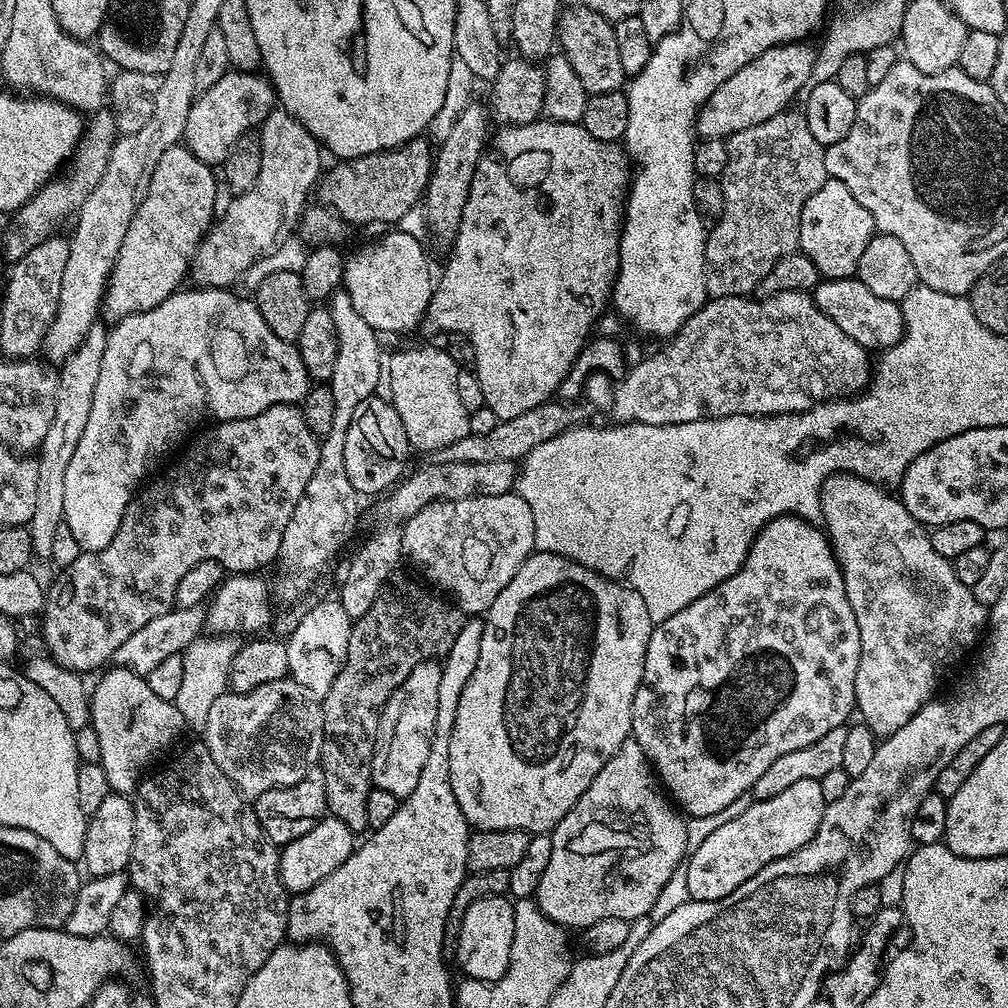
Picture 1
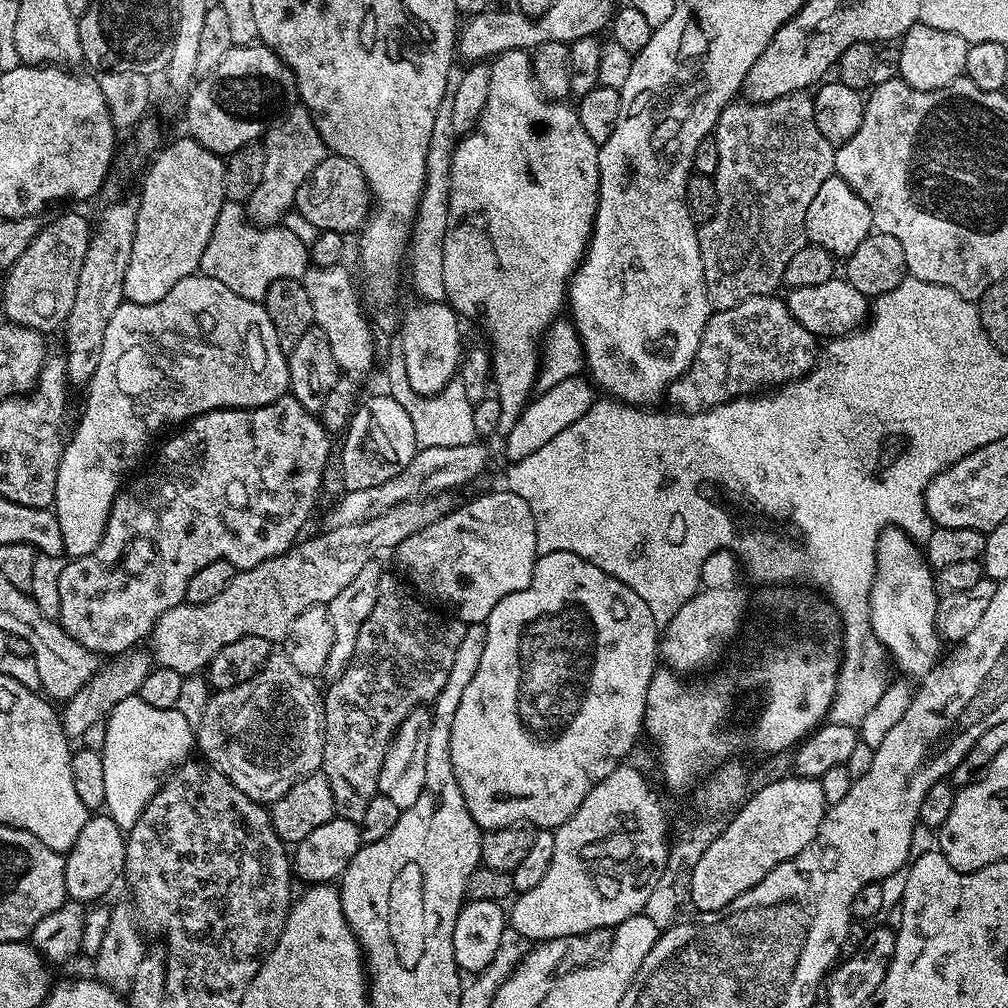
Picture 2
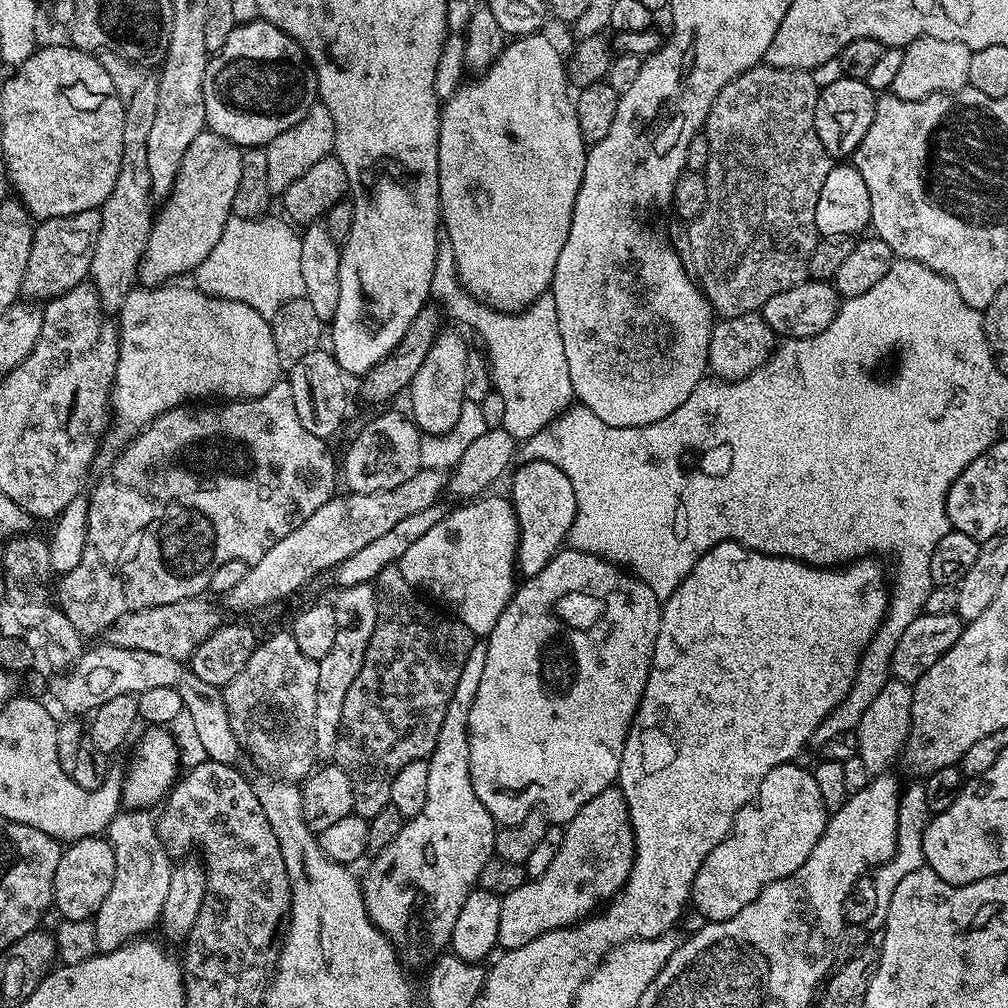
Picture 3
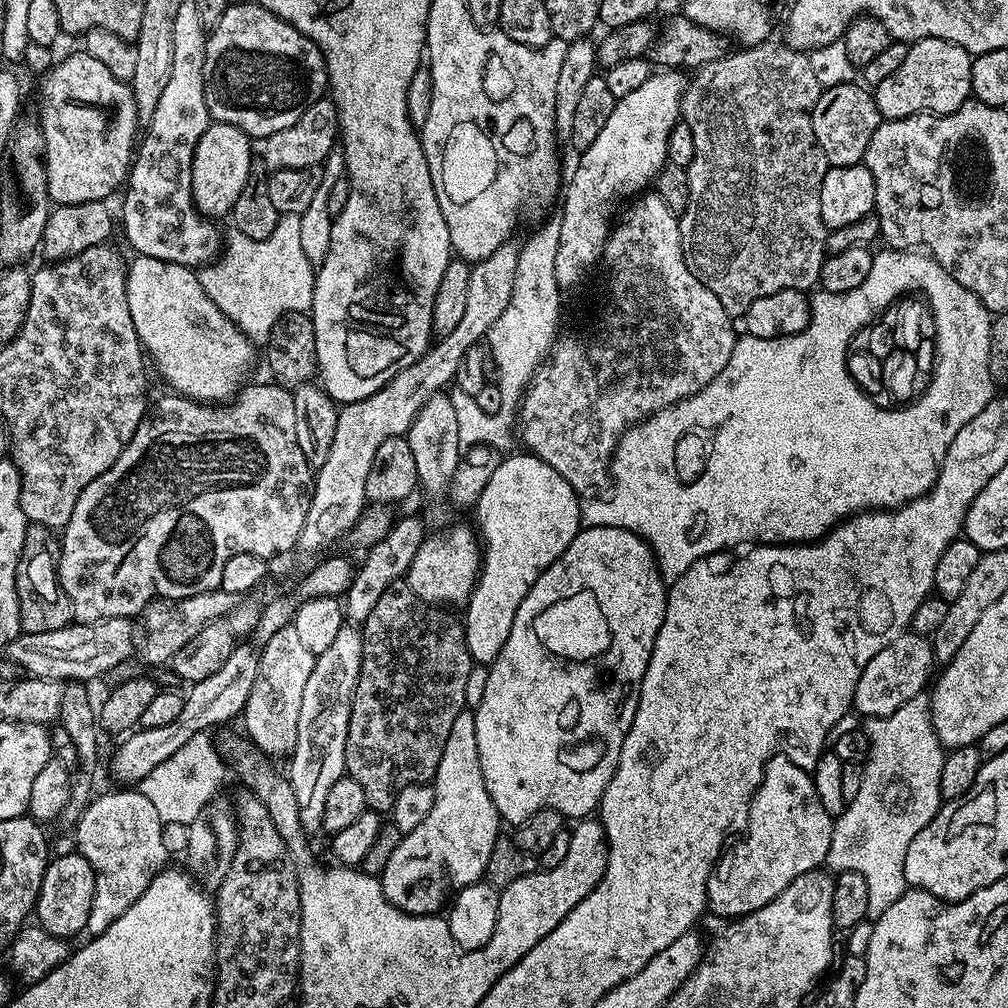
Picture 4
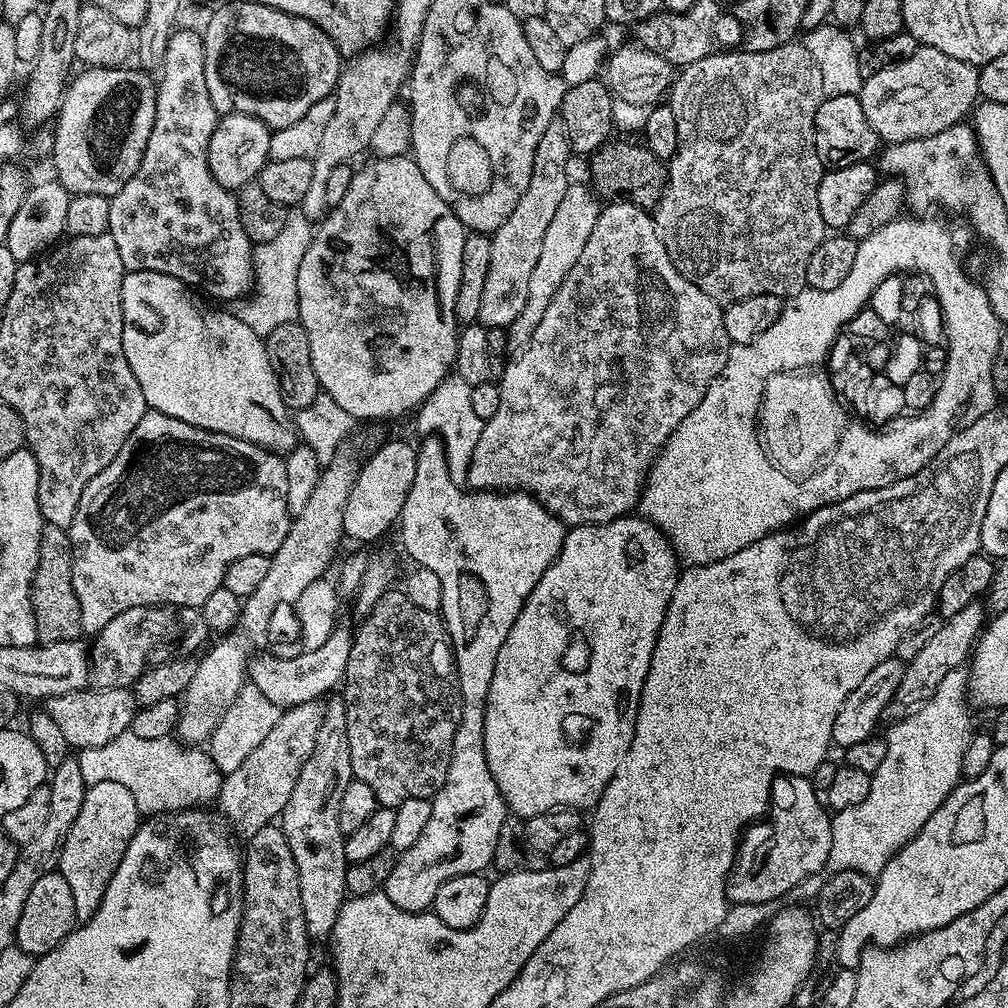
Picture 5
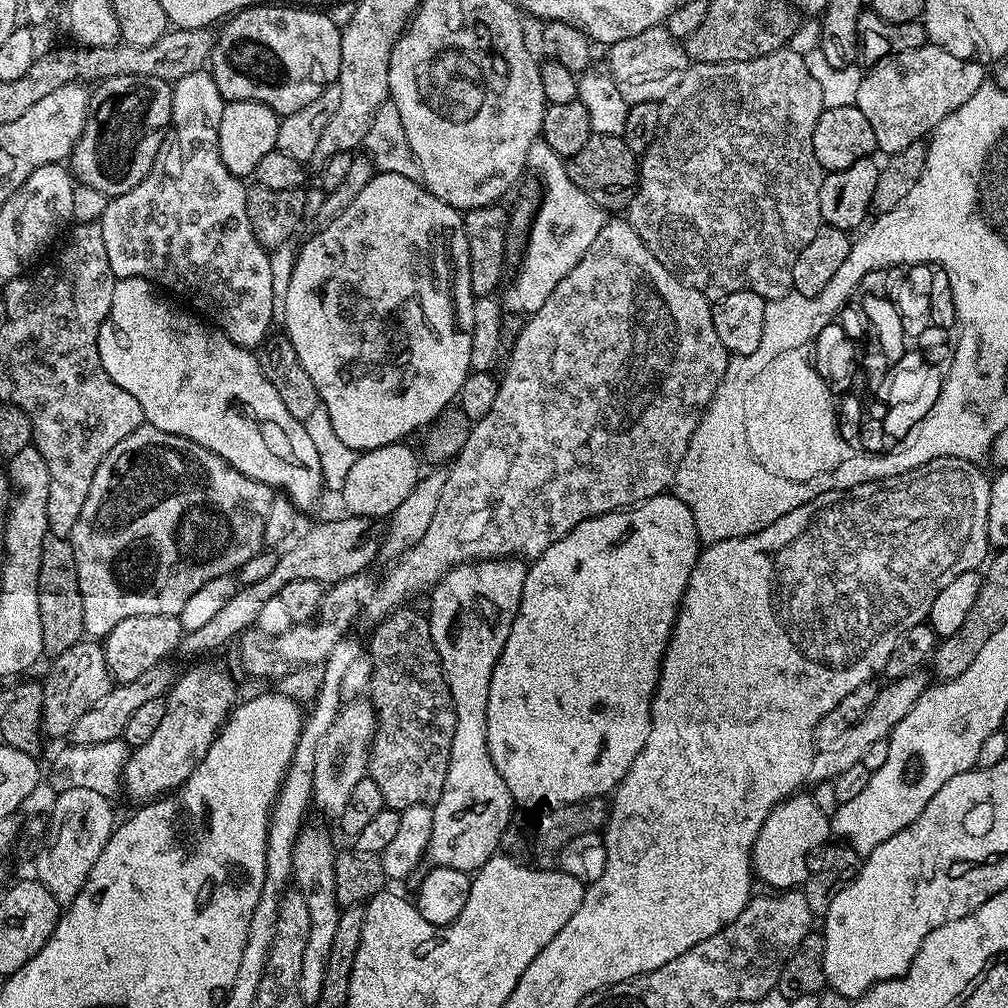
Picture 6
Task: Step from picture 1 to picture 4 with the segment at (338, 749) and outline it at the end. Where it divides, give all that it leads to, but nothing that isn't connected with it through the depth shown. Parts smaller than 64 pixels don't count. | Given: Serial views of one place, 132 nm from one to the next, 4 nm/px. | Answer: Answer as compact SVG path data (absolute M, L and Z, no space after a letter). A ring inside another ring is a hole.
M397 582L386 586L374 610L362 623L362 666L350 710L344 770L362 786L364 803L373 812L391 813L394 798L408 784L435 781L450 726L461 719L474 661L466 646L463 623L448 612L451 611L418 598L407 582Z

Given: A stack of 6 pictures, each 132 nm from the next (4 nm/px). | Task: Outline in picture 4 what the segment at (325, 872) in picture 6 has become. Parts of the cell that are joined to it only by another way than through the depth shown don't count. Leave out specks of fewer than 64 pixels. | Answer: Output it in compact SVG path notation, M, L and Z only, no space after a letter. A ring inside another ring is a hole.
M359 627L338 630L334 642L316 658L316 665L302 689L302 706L298 706L298 738L287 761L286 775L298 801L298 818L305 833L321 831L322 810L326 810L326 794L338 778L346 775L346 734L350 726L350 710L358 674L362 666L364 633Z

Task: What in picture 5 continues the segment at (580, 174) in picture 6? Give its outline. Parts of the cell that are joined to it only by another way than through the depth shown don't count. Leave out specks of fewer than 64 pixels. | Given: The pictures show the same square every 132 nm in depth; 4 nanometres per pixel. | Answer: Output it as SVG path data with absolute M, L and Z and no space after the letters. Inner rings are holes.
M609 139L597 152L592 153L588 172L592 175L590 188L601 201L625 200L645 210L655 209L668 184L668 169L665 161L659 160L643 143L631 144L631 139Z

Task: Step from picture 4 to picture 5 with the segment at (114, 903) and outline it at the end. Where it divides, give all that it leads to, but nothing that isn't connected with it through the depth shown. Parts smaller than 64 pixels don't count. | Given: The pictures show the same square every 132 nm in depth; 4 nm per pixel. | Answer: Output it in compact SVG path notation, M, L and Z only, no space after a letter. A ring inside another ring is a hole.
M98 782L85 787L78 818L74 818L74 826L70 826L60 845L58 861L58 870L62 878L70 882L70 891L74 894L77 921L90 919L98 910L102 894L106 894L106 886L141 823L142 813L135 805L134 795L121 783Z

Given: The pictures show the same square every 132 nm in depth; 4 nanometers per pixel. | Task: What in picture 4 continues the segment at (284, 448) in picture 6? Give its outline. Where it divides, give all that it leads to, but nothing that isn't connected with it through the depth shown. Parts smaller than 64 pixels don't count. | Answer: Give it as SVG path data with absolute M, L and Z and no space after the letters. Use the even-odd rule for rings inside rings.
M133 255L131 259L126 268L126 275L128 277L126 282L126 302L130 306L130 318L134 318L134 330L140 339L140 346L144 349L151 367L153 364L160 371L161 378L172 387L169 389L173 393L187 396L189 400L201 402L227 402L231 400L237 392L244 388L246 381L249 379L247 376L251 374L252 363L256 360L257 345L249 340L247 334L210 300L206 290L202 288L202 284L199 282L197 273L193 269L182 266L178 262L162 262L162 258L146 258L145 256Z

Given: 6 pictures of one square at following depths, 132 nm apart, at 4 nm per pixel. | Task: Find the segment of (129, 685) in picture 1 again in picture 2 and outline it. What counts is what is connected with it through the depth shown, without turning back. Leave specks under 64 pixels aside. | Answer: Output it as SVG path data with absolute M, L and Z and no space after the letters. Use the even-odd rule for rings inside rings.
M140 695L122 698L118 706L108 716L106 721L106 742L101 750L102 771L104 772L104 781L106 782L106 798L104 799L104 808L107 815L112 817L114 822L122 829L129 829L138 822L142 810L158 794L158 790L164 781L185 763L194 752L194 726L182 718L182 714L176 708L167 708L166 710L157 710L155 706L150 706L147 702L142 702Z

